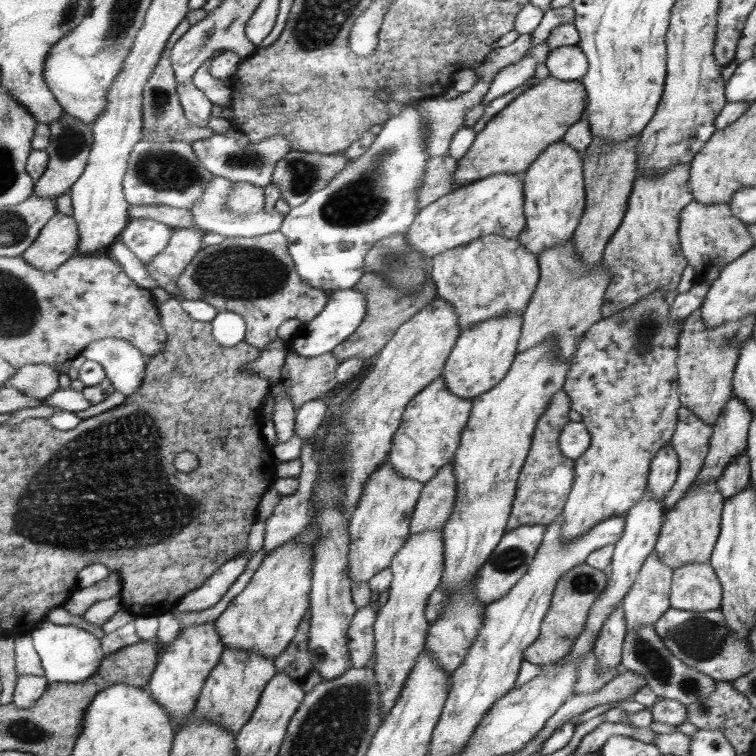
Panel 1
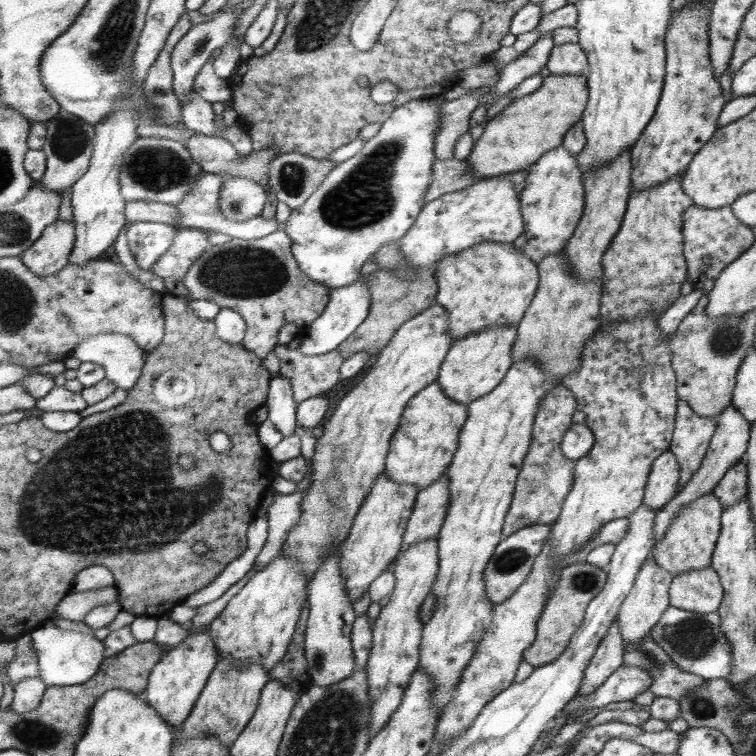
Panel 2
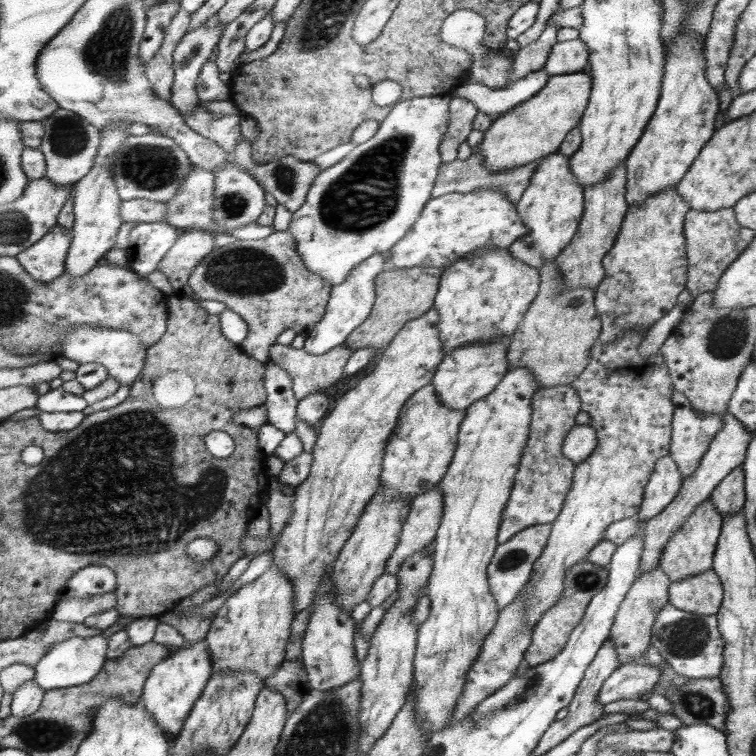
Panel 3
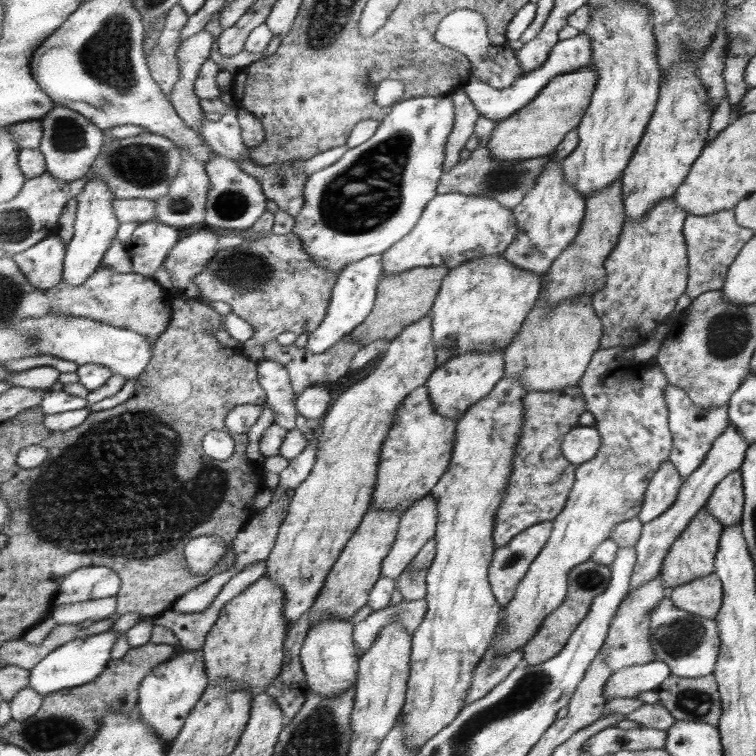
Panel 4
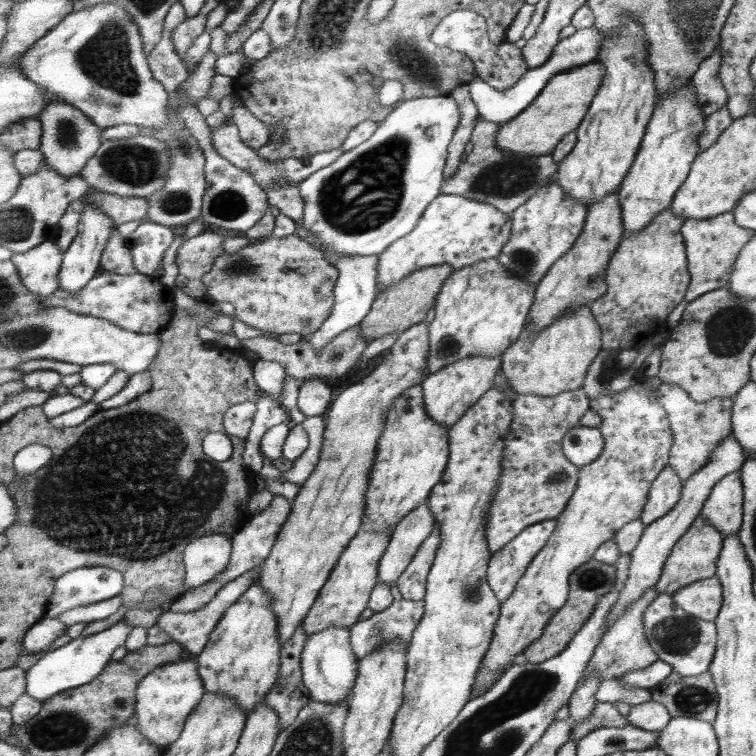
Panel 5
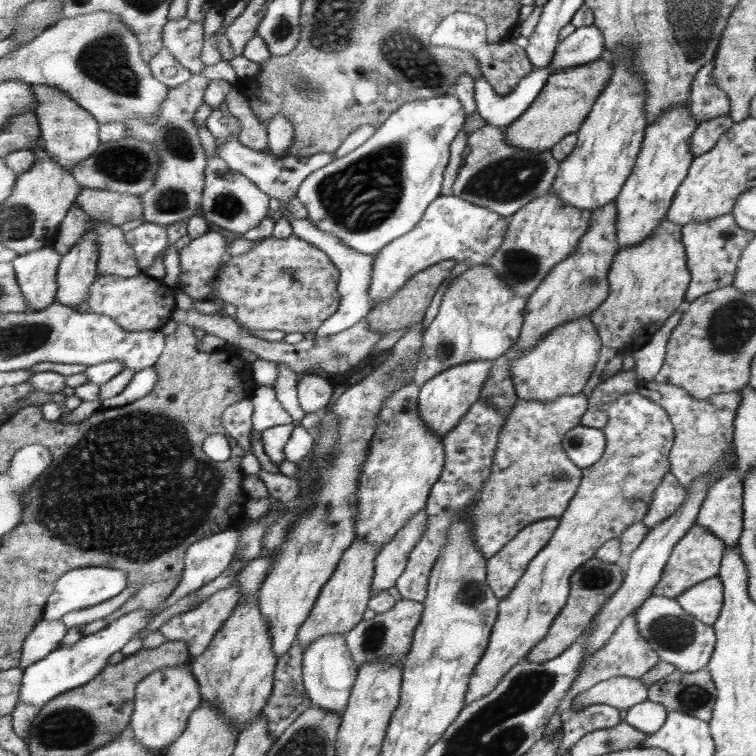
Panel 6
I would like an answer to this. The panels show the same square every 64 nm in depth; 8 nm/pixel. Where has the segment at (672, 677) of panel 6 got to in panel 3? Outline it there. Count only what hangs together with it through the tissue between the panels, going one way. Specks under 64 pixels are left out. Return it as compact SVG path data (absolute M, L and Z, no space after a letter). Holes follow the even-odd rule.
M718 678L690 679L663 695L671 704L671 714L683 724L707 724L724 733L728 706Z

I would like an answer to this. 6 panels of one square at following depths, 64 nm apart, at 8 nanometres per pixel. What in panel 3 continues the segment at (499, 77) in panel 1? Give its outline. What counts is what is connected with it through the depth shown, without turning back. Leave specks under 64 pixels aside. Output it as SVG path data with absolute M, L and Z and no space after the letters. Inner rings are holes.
M549 25L536 42L514 52L509 84L524 80L528 75L540 72L545 68L553 47L558 44L559 30L560 27Z

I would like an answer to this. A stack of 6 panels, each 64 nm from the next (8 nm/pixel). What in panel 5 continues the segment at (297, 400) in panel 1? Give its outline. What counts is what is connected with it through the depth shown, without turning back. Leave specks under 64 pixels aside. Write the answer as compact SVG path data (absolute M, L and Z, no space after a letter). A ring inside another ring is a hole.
M360 325L343 332L333 342L330 342L327 346L323 346L321 350L317 350L310 341L304 340L289 345L282 344L275 337L261 336L257 339L241 340L243 347L259 352L259 358L280 362L287 369L288 374L291 374L301 385L303 382L307 382L307 380L313 380L313 378L325 380L326 378L345 376L359 362L365 347L369 343L371 342L361 334Z

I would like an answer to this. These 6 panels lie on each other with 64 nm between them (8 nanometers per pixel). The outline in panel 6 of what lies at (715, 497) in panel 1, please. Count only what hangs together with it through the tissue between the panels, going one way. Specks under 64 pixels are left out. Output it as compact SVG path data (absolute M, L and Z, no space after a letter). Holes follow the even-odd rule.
M694 524L673 546L671 555L661 571L661 578L653 587L651 595L674 599L693 584L716 576L724 548L724 543L719 538L709 533L703 526Z

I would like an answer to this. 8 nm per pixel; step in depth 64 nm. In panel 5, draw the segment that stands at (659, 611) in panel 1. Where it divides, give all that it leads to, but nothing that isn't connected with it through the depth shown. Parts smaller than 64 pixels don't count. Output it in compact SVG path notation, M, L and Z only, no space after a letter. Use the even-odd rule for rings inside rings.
M651 585L649 589L645 589L641 593L641 597L637 601L633 601L633 604L628 606L628 609L616 619L612 626L605 629L599 644L595 646L595 650L591 654L591 660L587 662L587 666L583 670L581 681L585 681L589 674L593 674L595 671L601 676L601 680L609 680L635 669L644 669L658 659L651 650L644 631L644 613L653 598L657 598L657 589Z

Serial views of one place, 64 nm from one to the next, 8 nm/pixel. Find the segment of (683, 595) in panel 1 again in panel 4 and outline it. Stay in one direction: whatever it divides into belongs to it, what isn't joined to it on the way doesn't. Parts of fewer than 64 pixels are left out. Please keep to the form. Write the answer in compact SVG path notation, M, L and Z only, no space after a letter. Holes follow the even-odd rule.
M715 573L694 578L667 591L673 606L688 614L714 619L721 606L723 589Z

